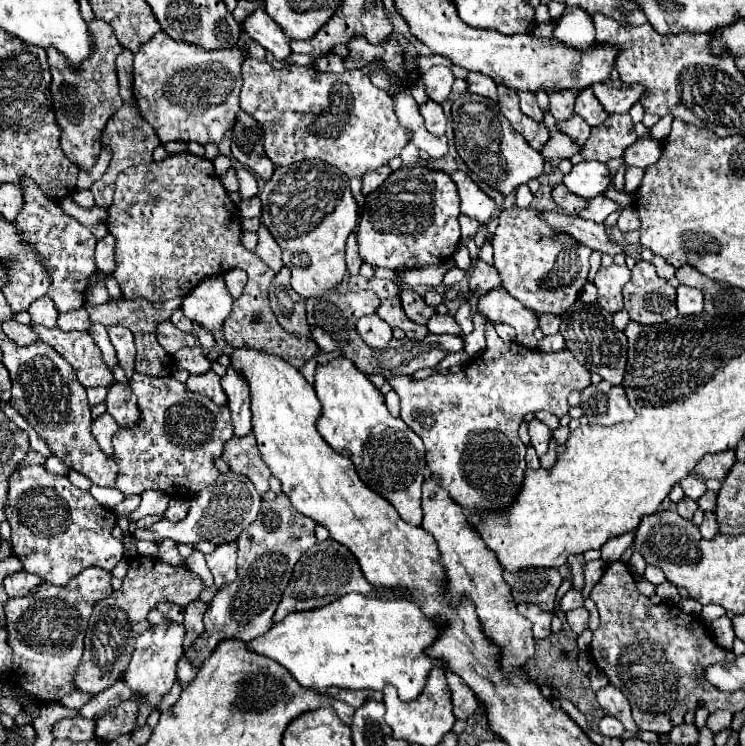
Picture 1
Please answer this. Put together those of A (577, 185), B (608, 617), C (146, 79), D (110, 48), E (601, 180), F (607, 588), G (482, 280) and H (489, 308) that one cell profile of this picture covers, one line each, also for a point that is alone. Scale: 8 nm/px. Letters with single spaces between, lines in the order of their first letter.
A E
B F
C
D
G
H

